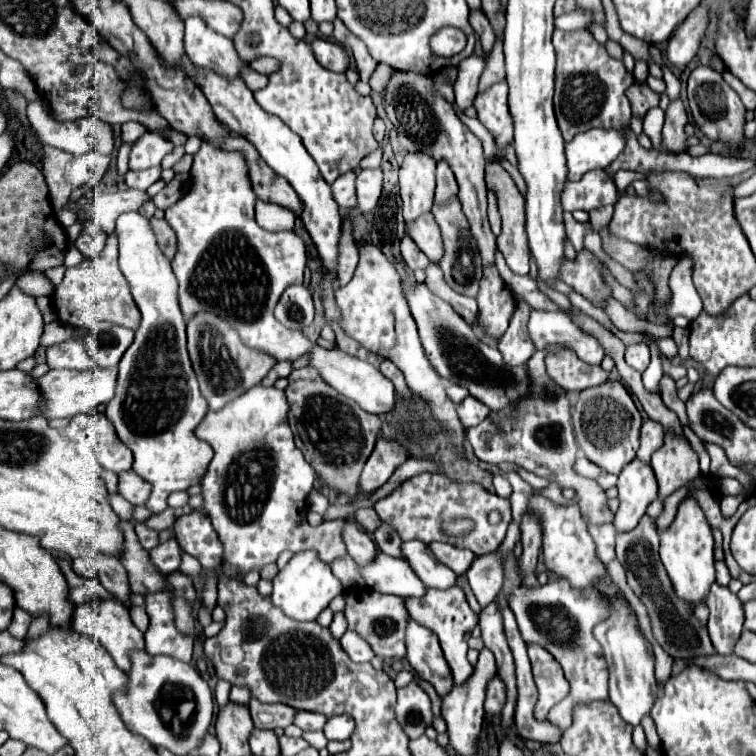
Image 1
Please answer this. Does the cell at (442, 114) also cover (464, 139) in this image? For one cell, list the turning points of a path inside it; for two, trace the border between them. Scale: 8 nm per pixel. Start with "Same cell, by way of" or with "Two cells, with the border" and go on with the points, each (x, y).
Same cell, by way of (454, 129)

